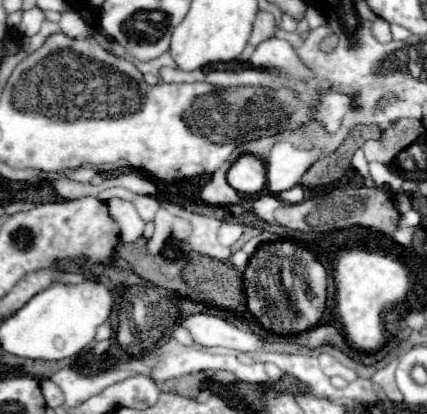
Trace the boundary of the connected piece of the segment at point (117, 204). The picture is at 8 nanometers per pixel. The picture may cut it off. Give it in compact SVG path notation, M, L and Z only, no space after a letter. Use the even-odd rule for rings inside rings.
M110 199L108 201L110 215L118 221L120 225L120 239L124 243L134 243L138 237L142 237L144 231L144 221L140 219L136 207L130 201L124 199Z

